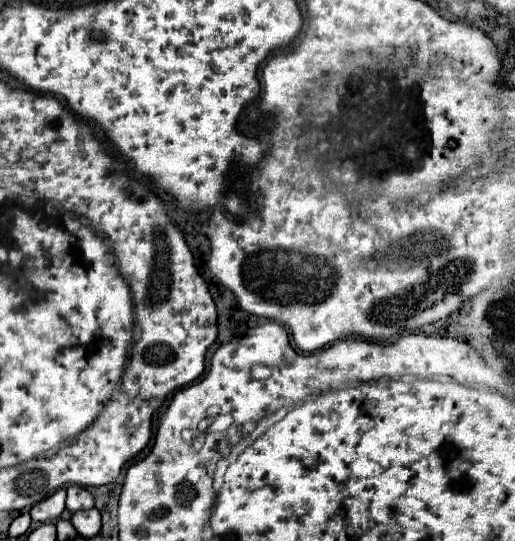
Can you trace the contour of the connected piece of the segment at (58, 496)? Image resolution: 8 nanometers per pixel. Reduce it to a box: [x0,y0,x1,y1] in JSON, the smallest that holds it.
[30,488,66,522]

